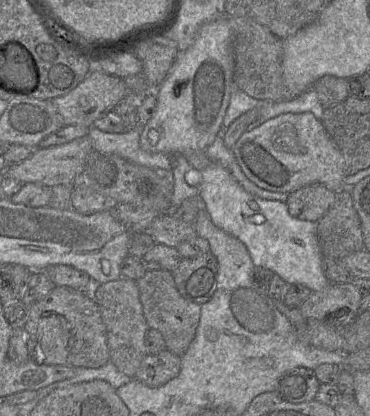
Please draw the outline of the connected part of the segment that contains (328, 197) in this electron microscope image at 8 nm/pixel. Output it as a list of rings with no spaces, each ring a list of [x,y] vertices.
[[[314,183],[289,193],[286,204],[293,217],[318,222],[334,203],[335,194],[325,185]]]

